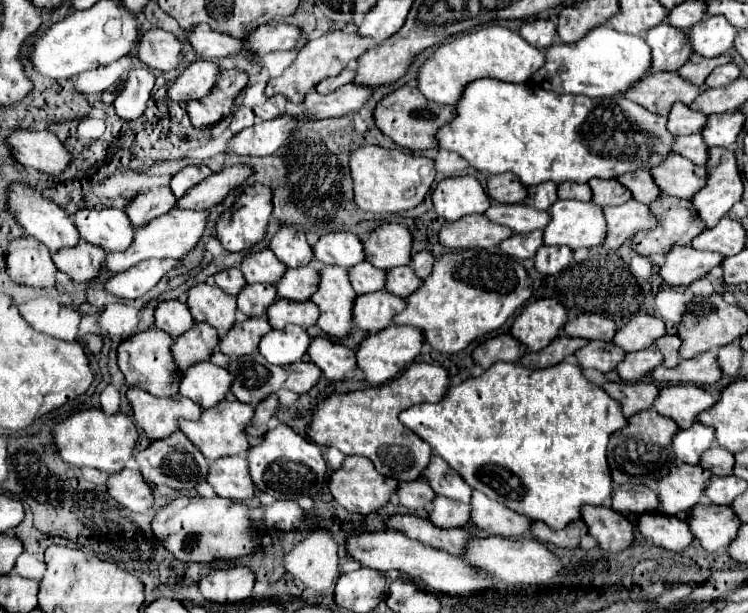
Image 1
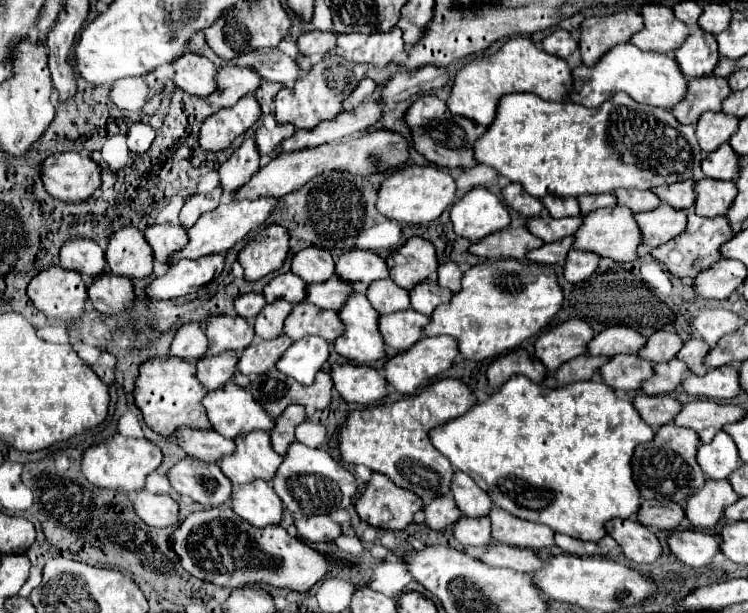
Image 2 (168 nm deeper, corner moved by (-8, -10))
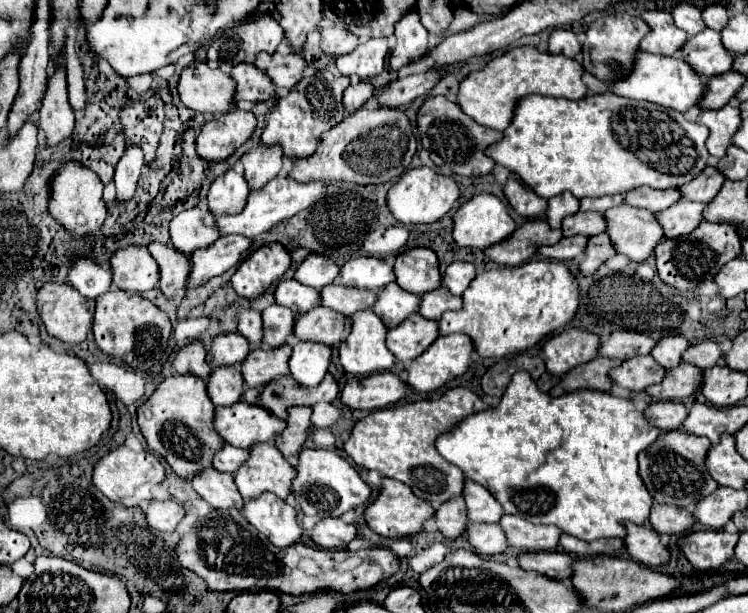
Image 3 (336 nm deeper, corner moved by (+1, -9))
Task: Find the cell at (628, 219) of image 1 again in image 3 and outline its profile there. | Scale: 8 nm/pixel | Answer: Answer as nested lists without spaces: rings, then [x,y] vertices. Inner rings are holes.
[[[680,200],[676,206],[670,206],[668,210],[662,210],[656,214],[656,220],[660,222],[664,230],[664,238],[676,238],[690,234],[698,222],[702,222],[702,210],[706,204],[700,202],[690,202],[690,200]]]

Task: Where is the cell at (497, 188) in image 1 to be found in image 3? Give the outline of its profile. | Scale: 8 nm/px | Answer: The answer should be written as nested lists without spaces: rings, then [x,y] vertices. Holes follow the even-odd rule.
[[[510,174],[508,180],[502,184],[502,192],[504,192],[508,204],[520,216],[526,216],[526,218],[544,216],[544,212],[546,212],[546,200],[540,198],[540,196],[536,196],[528,186],[524,186],[518,176]]]

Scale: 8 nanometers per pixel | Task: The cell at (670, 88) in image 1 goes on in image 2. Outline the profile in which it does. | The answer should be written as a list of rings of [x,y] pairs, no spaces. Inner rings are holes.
[[[723,77],[689,79],[689,95],[673,107],[673,115],[677,115],[681,123],[697,123],[705,111],[721,111],[721,103],[729,93],[731,87]]]

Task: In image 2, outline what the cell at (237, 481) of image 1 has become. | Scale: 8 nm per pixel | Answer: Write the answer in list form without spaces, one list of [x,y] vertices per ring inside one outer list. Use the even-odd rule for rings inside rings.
[[[253,481],[245,487],[233,487],[231,507],[237,515],[255,527],[279,525],[283,521],[283,503],[267,481]]]

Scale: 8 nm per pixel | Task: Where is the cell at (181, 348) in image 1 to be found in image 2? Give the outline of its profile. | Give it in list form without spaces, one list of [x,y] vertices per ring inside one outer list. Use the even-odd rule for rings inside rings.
[[[225,351],[225,355],[201,359],[201,363],[197,363],[197,379],[205,385],[207,391],[221,389],[225,383],[233,379],[239,357],[241,353]]]

